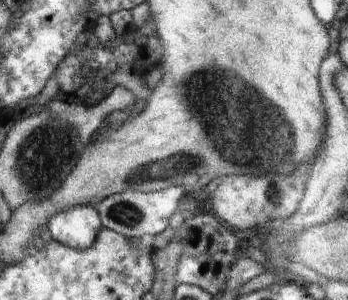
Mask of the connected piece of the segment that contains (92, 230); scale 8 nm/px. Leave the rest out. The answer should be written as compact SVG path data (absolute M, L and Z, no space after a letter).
M80 206L57 213L49 219L47 228L54 242L84 251L94 245L103 225L96 208Z

